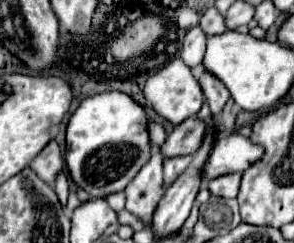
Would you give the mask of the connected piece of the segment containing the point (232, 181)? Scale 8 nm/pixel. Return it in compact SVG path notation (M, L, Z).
M229 173L229 175L221 175L221 177L213 179L213 181L209 181L207 187L209 187L211 195L233 199L233 197L237 197L239 181L241 181L241 173Z

